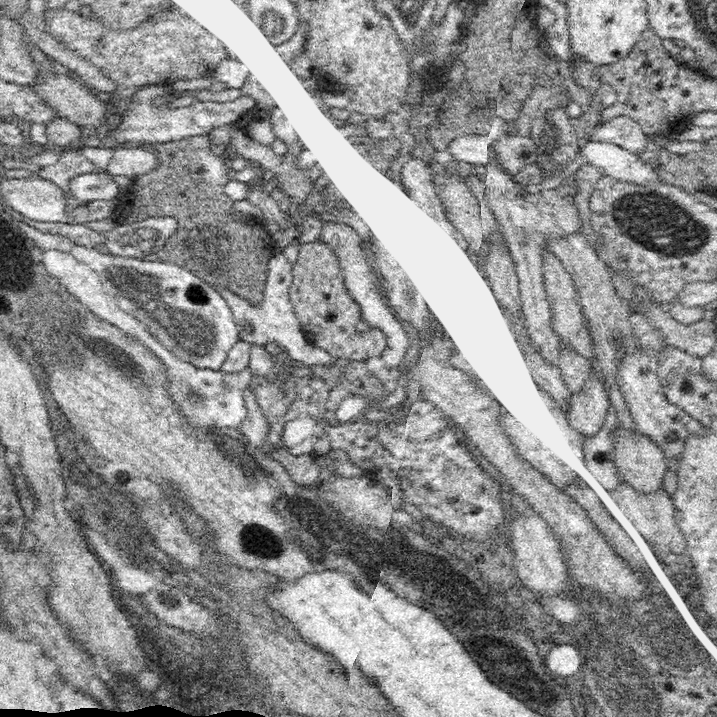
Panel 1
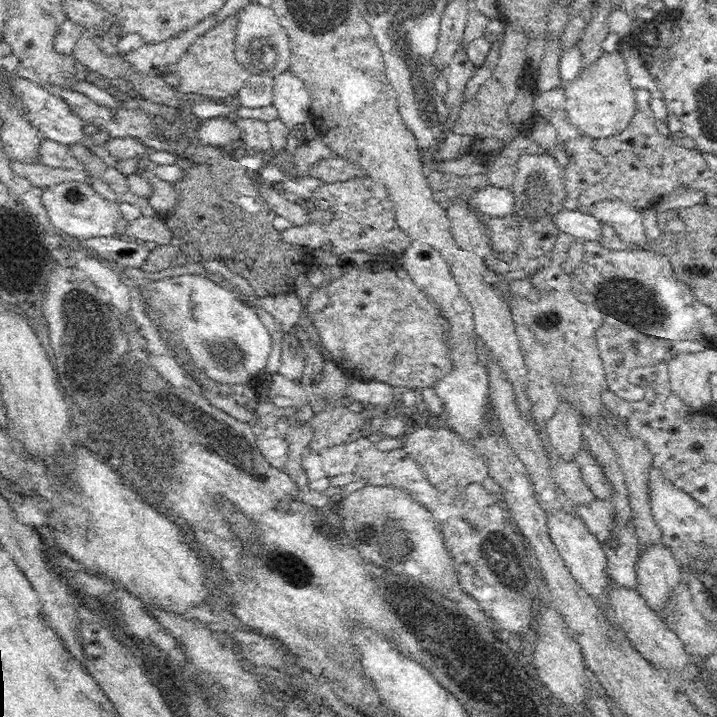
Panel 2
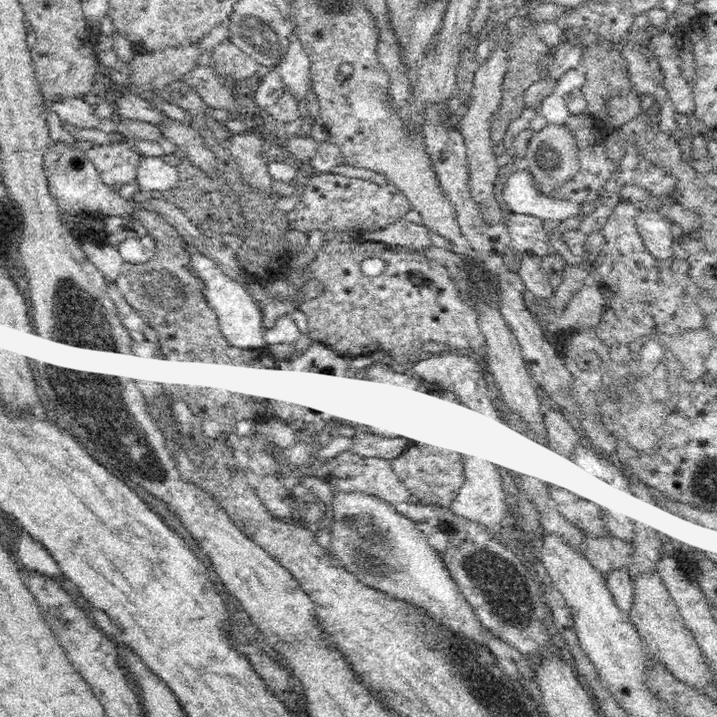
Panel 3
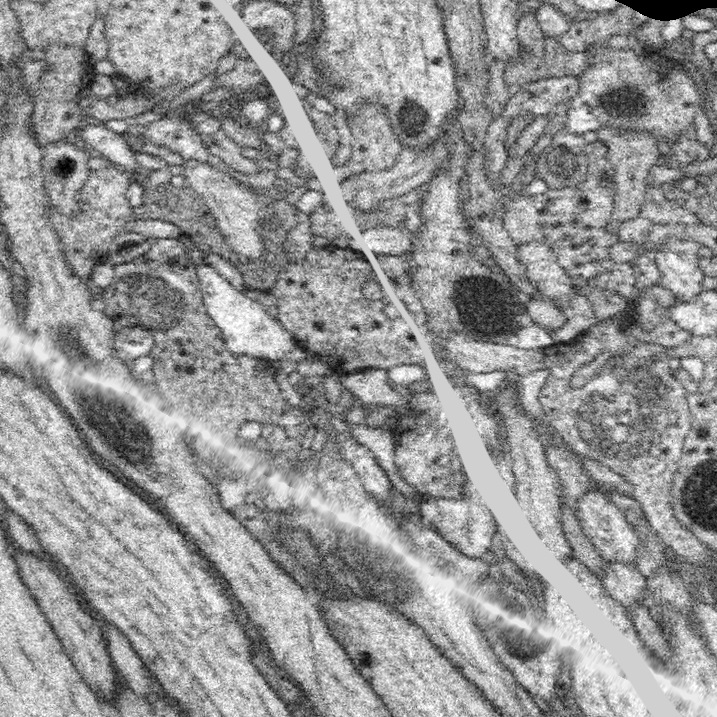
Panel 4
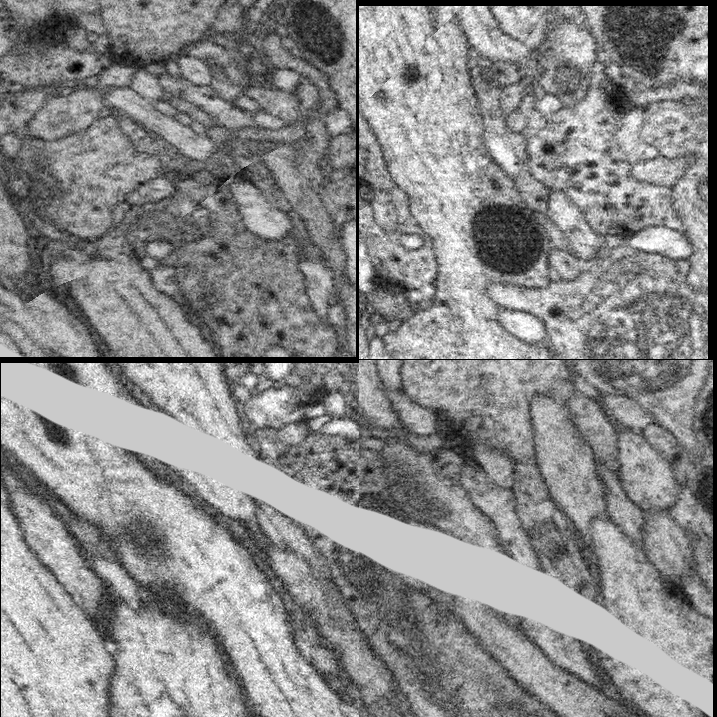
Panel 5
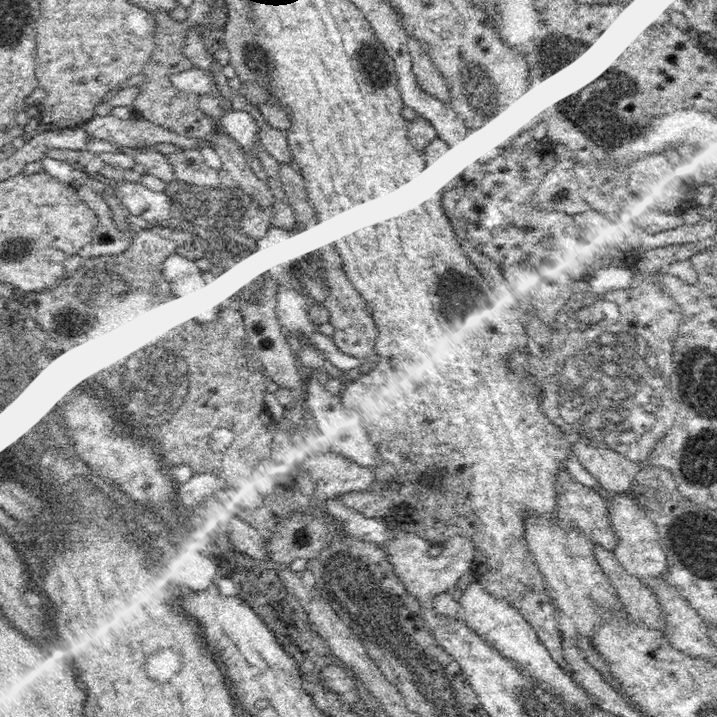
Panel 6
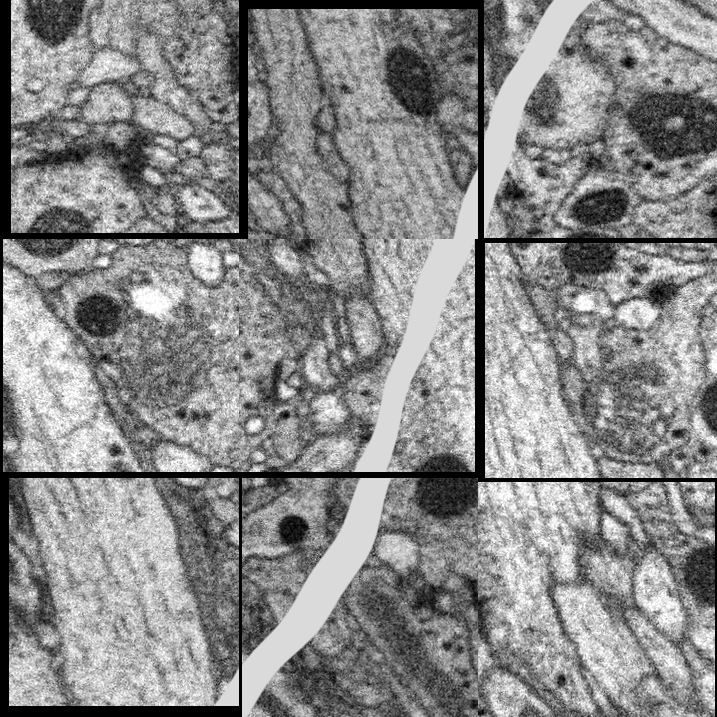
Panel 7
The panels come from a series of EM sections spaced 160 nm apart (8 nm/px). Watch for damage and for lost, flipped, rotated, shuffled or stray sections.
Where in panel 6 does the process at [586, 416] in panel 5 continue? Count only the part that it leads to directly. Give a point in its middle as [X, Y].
[579, 507]

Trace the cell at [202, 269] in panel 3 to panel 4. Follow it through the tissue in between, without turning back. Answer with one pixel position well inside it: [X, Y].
[248, 330]

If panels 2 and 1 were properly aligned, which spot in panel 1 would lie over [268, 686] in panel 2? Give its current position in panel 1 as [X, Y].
[249, 663]

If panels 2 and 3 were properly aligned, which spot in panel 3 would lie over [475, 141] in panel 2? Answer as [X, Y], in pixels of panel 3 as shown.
[490, 134]

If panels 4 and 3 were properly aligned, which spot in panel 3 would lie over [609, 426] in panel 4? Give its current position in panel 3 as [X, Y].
[604, 405]

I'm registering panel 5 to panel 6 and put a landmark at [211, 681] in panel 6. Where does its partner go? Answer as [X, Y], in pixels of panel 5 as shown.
[221, 647]

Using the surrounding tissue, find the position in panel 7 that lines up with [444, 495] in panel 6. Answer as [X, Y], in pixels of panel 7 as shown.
[458, 508]

